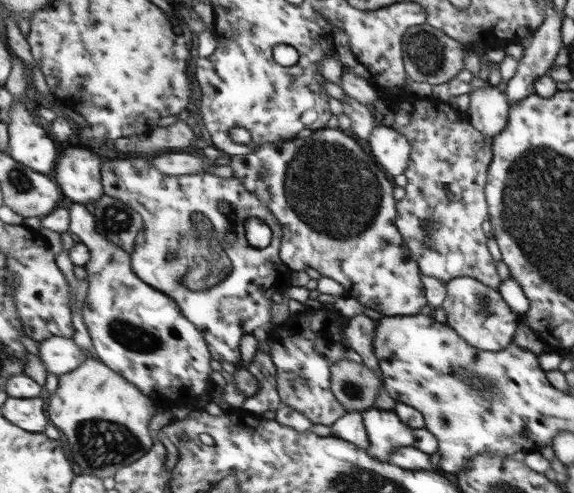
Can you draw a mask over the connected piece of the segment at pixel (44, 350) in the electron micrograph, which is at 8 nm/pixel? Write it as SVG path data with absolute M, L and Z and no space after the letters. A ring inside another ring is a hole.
M55 336L40 342L40 356L50 374L61 375L77 370L91 357L74 338Z

